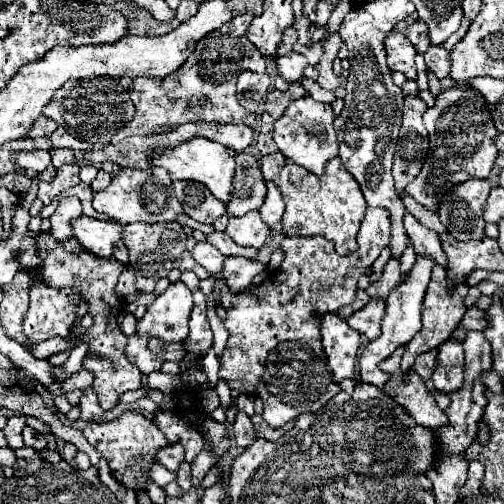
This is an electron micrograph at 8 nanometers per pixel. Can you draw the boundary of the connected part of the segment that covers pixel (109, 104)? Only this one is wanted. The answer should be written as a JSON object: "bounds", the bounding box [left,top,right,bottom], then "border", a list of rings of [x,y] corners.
{"bounds":[43,77,135,143],"border":[[[95,77],[87,83],[77,83],[81,85],[77,91],[73,91],[71,87],[73,85],[63,85],[55,95],[53,95],[53,101],[49,101],[49,105],[45,105],[43,109],[43,115],[57,121],[57,125],[65,127],[71,135],[79,137],[79,139],[85,139],[85,141],[91,141],[91,143],[109,143],[111,137],[123,129],[135,115],[135,107],[133,107],[133,101],[129,97],[129,91],[119,83],[119,79],[113,79],[113,77]]]}

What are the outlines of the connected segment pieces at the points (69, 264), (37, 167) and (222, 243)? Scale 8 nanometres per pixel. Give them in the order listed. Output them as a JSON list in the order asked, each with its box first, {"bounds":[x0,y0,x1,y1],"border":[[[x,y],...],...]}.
[{"bounds":[29,233,141,411],"border":[[[41,233],[37,235],[37,247],[39,247],[39,253],[41,253],[41,259],[43,259],[43,279],[45,283],[57,287],[57,289],[77,289],[81,293],[81,297],[85,301],[89,301],[89,315],[95,317],[95,325],[91,327],[91,331],[87,335],[83,335],[81,339],[61,339],[61,337],[55,337],[55,339],[47,339],[35,347],[31,347],[29,351],[37,357],[37,359],[47,359],[55,353],[61,353],[61,351],[69,351],[73,347],[77,347],[79,343],[87,341],[89,343],[89,351],[91,351],[91,357],[85,359],[83,367],[93,371],[95,373],[95,381],[93,381],[93,389],[99,397],[99,405],[109,411],[115,407],[115,403],[121,399],[121,395],[125,391],[135,391],[141,387],[141,371],[127,361],[125,357],[125,345],[127,345],[127,337],[121,333],[119,329],[119,313],[123,311],[123,303],[115,297],[115,285],[117,285],[117,279],[121,275],[121,271],[125,269],[123,263],[115,261],[113,257],[111,259],[103,259],[103,257],[93,257],[91,253],[83,251],[81,245],[75,241],[75,239],[67,239],[63,243],[57,243],[51,233]]]},{"bounds":[15,151,51,173],"border":[[[31,151],[31,153],[15,153],[17,165],[21,169],[33,169],[37,173],[45,171],[51,165],[51,153],[49,151]]]},{"bounds":[207,231,257,259],"border":[[[213,231],[211,235],[207,235],[207,241],[209,241],[211,245],[215,245],[225,257],[229,257],[229,255],[239,255],[239,257],[247,257],[247,259],[255,259],[255,257],[257,257],[257,251],[255,251],[255,249],[237,245],[233,239],[229,239],[227,233],[217,233],[217,231]]]}]

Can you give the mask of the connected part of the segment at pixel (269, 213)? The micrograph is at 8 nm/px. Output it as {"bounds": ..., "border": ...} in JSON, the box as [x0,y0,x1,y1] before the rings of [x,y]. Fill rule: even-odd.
{"bounds":[259,181,285,225],"border":[[[273,181],[267,183],[267,197],[259,209],[261,217],[265,219],[267,225],[277,225],[283,217],[283,211],[285,211],[285,203],[283,203],[283,197],[281,197],[281,191],[277,189],[277,185]]]}

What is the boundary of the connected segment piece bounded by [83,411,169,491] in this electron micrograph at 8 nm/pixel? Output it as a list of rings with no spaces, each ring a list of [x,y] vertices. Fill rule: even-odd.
[[[123,411],[117,419],[107,421],[107,423],[91,423],[85,427],[83,435],[99,451],[99,455],[107,461],[111,475],[121,485],[125,485],[133,491],[145,491],[147,489],[149,469],[153,463],[157,463],[157,451],[161,447],[169,445],[165,433],[139,411]]]

